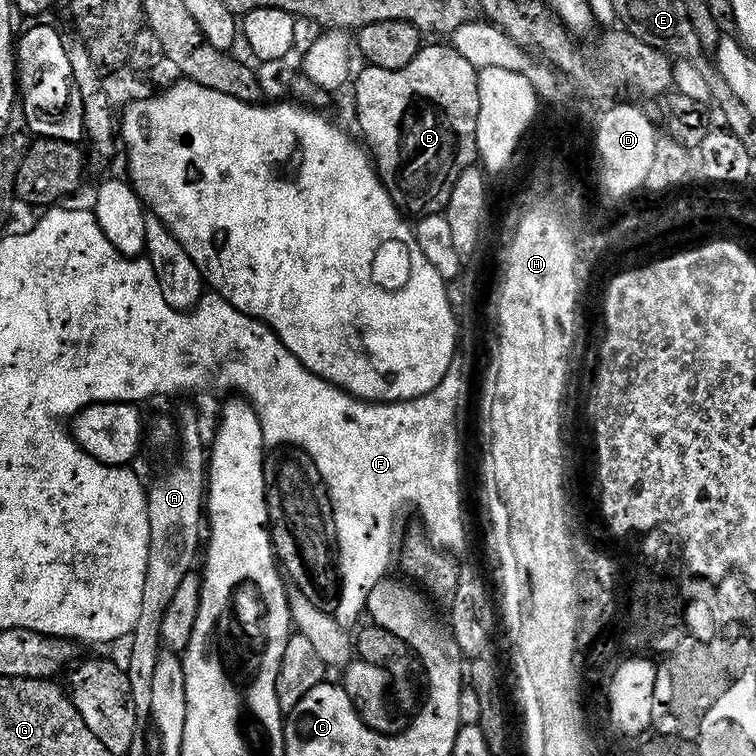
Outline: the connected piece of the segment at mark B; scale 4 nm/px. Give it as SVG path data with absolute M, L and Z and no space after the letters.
M432 42L429 48L428 45L421 47L414 62L402 70L382 70L371 66L365 69L356 80L356 116L368 139L367 147L374 157L384 187L392 195L397 208L408 214L413 212L416 218L443 213L451 202L452 188L461 173L478 156L476 112L480 108L480 72L466 62L456 48L444 42Z

